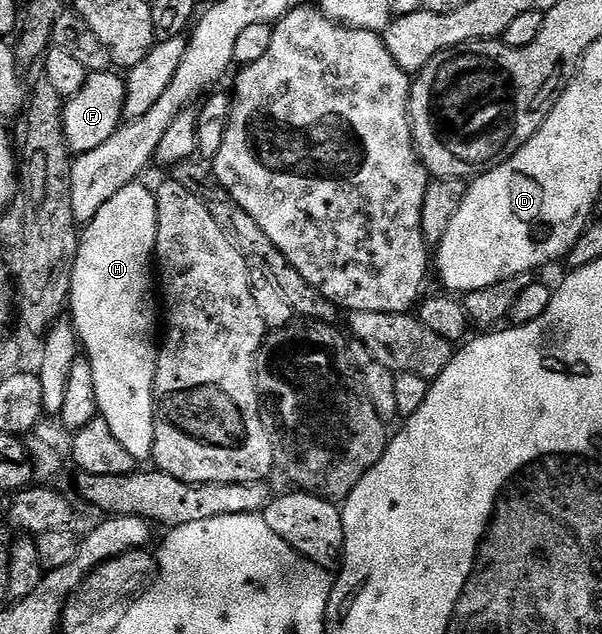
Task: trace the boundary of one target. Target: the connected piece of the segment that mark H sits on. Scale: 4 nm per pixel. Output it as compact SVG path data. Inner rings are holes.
M135 181L120 189L115 197L107 202L97 213L96 217L90 224L85 226L83 233L78 241L78 256L76 257L76 265L72 273L72 289L70 290L69 314L72 316L74 330L78 332L81 346L85 349L90 363L93 365L93 379L96 381L96 395L98 410L101 418L108 421L113 433L119 438L120 443L124 445L128 453L132 455L135 462L146 462L153 456L154 445L156 441L156 421L157 406L154 398L154 387L156 381L156 373L158 372L158 353L160 350L160 299L156 294L156 277L154 271L155 249L156 249L156 229L158 228L158 197L157 194Z

